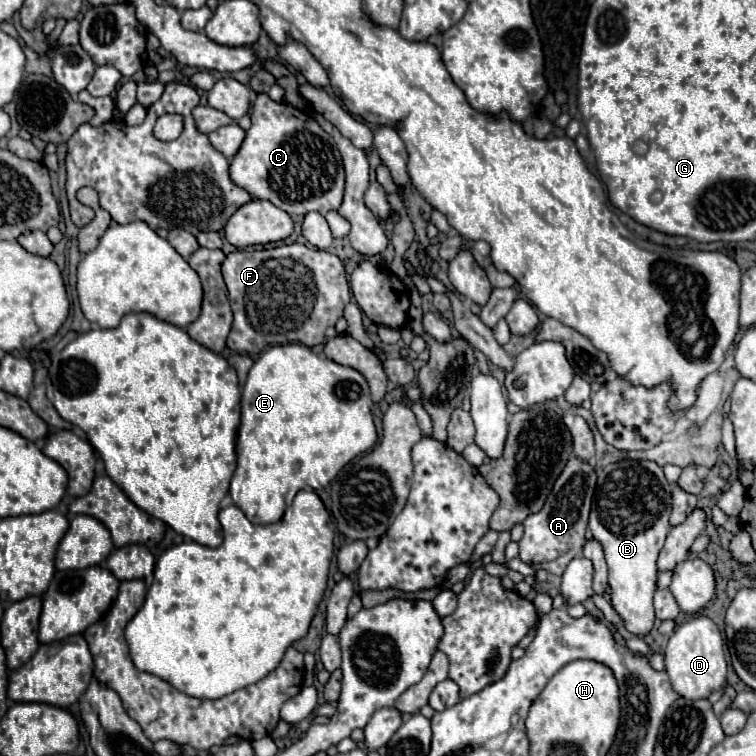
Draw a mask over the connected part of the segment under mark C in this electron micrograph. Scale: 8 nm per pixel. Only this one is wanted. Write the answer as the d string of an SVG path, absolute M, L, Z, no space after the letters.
M258 95L252 111L254 125L230 161L232 181L252 197L266 199L290 215L306 215L308 211L326 215L338 209L344 193L344 167L334 139L310 115L292 105L276 103L268 95Z

